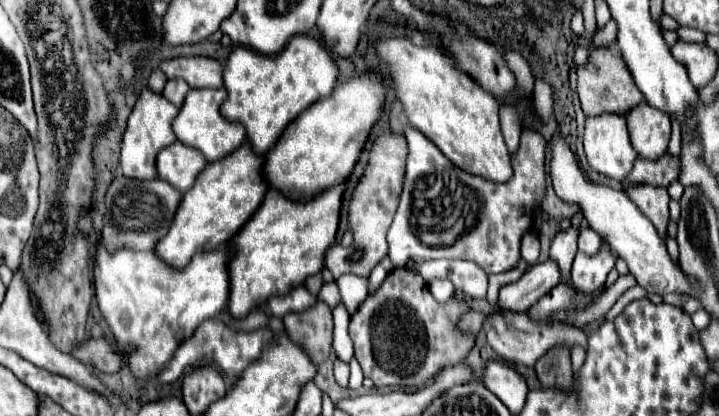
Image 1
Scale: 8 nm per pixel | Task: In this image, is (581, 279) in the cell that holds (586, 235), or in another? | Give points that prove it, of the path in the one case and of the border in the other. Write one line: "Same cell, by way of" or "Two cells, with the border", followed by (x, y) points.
Two cells, with the border (577, 251), (581, 251), (583, 254), (589, 256), (595, 255), (599, 250), (601, 250), (601, 244), (604, 241)

